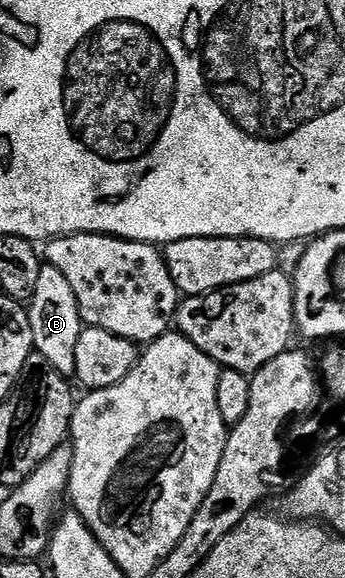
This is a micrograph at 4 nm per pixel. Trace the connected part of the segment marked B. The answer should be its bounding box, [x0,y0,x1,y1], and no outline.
[27,264,85,374]

